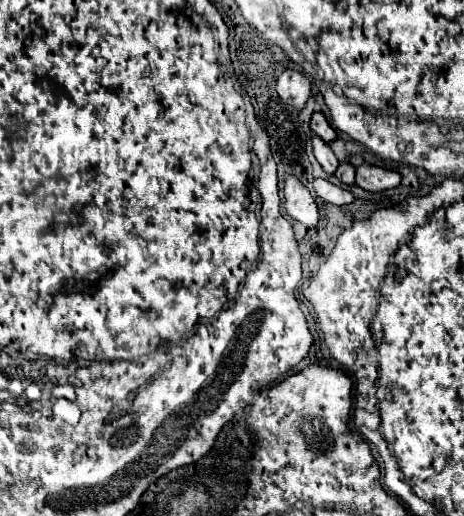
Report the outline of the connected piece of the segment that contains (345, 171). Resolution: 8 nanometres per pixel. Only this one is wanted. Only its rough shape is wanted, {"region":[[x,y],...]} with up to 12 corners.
{"region":[[349,162],[339,164],[335,176],[341,182],[355,184],[355,168]]}

